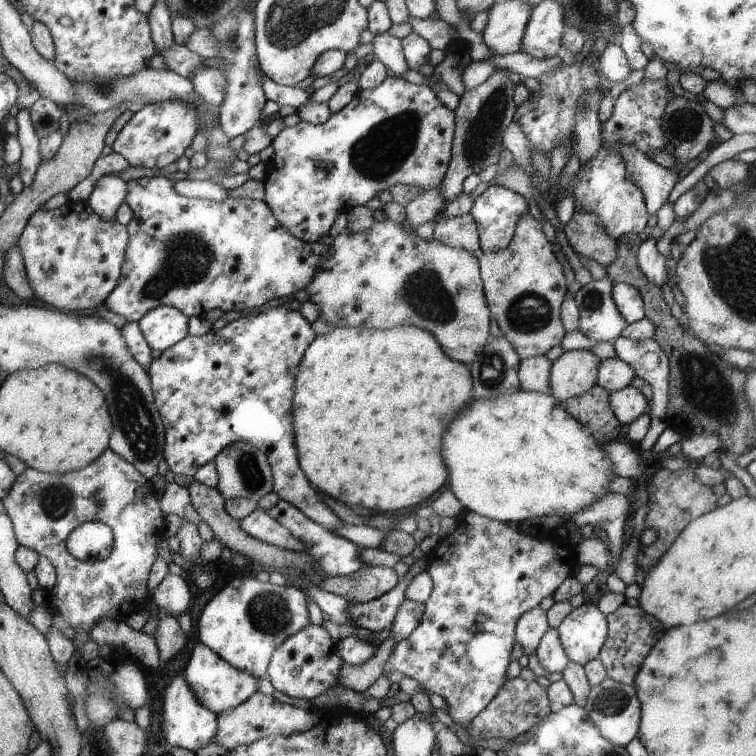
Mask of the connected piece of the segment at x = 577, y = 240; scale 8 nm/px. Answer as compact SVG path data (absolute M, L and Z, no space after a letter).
M575 210L572 219L563 226L565 236L575 254L594 260L600 265L610 266L618 256L618 239L612 238L600 226L596 214Z

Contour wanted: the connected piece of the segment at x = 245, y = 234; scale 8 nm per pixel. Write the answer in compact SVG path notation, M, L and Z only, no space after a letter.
M163 176L130 180L128 186L130 190L124 202L132 209L132 220L127 224L129 246L126 247L120 282L104 306L129 322L138 322L160 305L178 308L186 316L198 318L205 317L212 308L220 308L225 313L258 309L274 298L306 290L321 274L323 260L328 260L334 252L330 244L311 243L290 236L264 200L226 197L216 202L206 198L188 198L178 194L172 180Z

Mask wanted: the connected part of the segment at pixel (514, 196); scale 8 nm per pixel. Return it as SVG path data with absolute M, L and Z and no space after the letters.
M490 184L474 201L470 214L478 221L481 247L484 252L498 252L508 247L513 240L522 216L529 212L528 199L513 190Z

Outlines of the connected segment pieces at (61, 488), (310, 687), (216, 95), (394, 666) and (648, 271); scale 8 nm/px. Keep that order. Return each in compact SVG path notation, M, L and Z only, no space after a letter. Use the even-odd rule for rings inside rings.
M108 448L100 458L88 466L64 474L43 473L27 466L24 472L17 476L9 495L3 498L2 502L12 519L18 544L35 550L40 557L48 558L56 569L56 584L49 589L45 601L45 606L52 617L61 616L70 628L76 626L79 628L74 628L76 632L84 630L88 633L100 618L124 621L140 608L146 608L148 602L140 600L148 596L150 568L153 568L159 558L158 540L164 538L162 536L164 516L160 518L160 508L152 484L125 457ZM88 521L107 524L113 530L112 552L104 560L82 562L68 554L66 544L69 534L74 528Z
M310 624L286 639L274 651L272 662L269 664L266 678L270 680L275 690L283 694L283 698L292 701L312 701L316 696L324 694L332 686L338 685L338 668L340 668L340 654L338 642L330 636L328 630L322 626Z
M206 67L194 76L190 76L196 93L200 95L211 108L218 108L226 94L226 76L222 70Z
M464 511L458 515L458 528L450 534L450 536L444 536L440 539L440 544L438 548L428 555L429 565L427 568L428 574L433 580L433 589L430 594L430 598L424 603L425 609L420 614L419 622L414 626L410 636L407 636L394 648L391 650L388 660L384 662L383 670L399 670L402 674L414 678L420 684L423 692L427 695L438 694L442 696L444 700L448 703L448 710L450 710L449 715L456 724L460 724L462 728L466 728L468 724L473 722L473 719L484 711L490 702L495 698L498 692L503 686L506 686L506 672L508 672L508 664L510 664L510 652L512 652L512 646L514 646L514 626L518 622L518 618L521 618L526 611L531 608L538 607L547 596L553 595L554 591L568 576L573 574L574 563L578 558L577 545L575 545L568 537L562 538L556 533L548 530L541 530L535 533L522 532L518 530L519 522L515 522L514 525L506 524L505 522L489 519L488 517L483 517L478 513L472 511Z
M644 236L644 241L638 248L638 264L646 278L656 286L666 284L668 270L666 257L656 248L656 236Z

